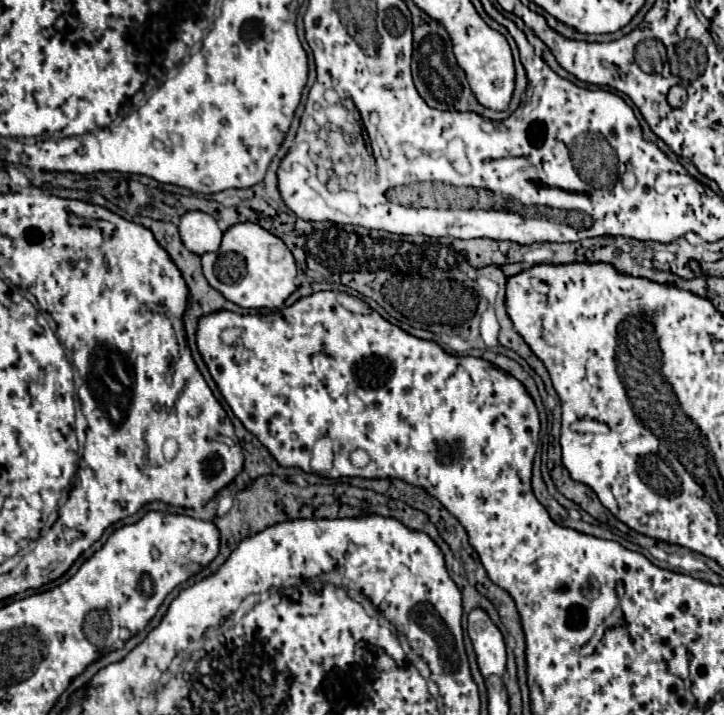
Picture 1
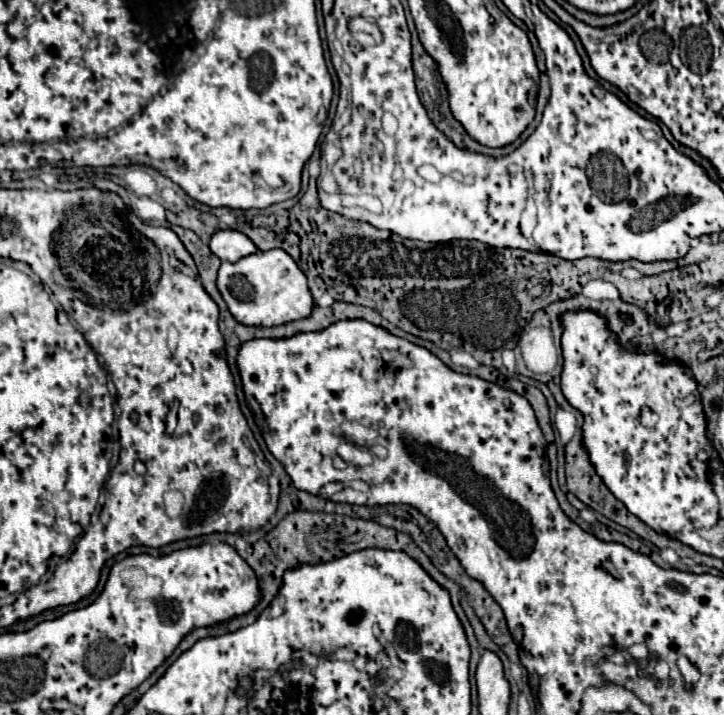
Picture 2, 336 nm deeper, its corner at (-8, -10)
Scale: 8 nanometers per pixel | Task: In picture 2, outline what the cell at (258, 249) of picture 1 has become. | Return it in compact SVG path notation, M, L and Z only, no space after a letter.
M280 248L256 252L238 262L222 262L218 270L218 290L236 322L246 326L280 326L310 316L314 302L304 272Z

